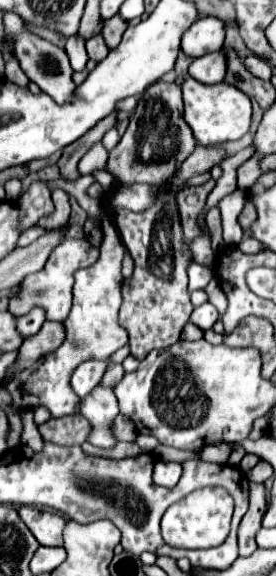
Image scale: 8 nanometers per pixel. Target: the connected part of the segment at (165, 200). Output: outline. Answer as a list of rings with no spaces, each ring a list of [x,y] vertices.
[[[175,193],[159,195],[153,207],[143,213],[113,211],[113,221],[135,261],[133,277],[123,283],[119,325],[129,333],[131,355],[145,359],[153,349],[165,349],[177,343],[181,329],[189,321],[193,305],[187,291],[187,259],[193,259],[193,255],[187,243],[183,243]]]

